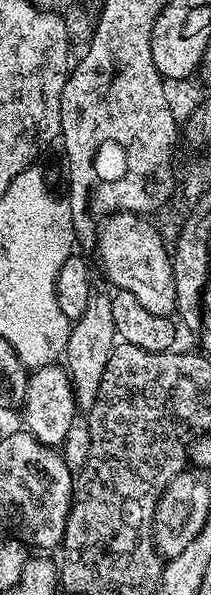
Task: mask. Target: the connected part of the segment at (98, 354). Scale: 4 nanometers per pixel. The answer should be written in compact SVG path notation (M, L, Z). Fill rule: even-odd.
M95 293L91 301L87 301L87 310L83 312L83 317L76 319L70 326L69 340L63 356L63 366L73 381L73 396L77 398L77 406L82 412L88 413L95 405L107 361L117 342L112 298L108 294L105 296Z

